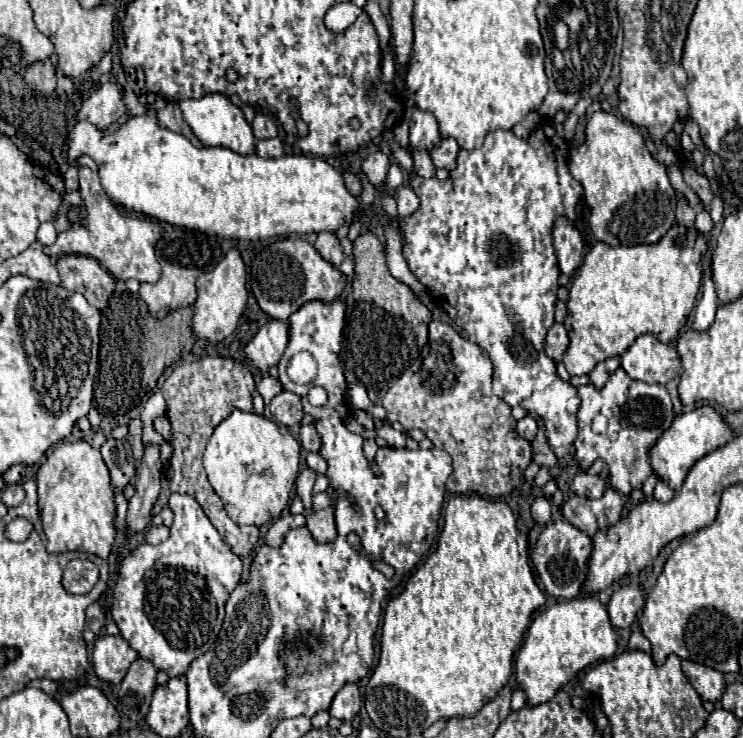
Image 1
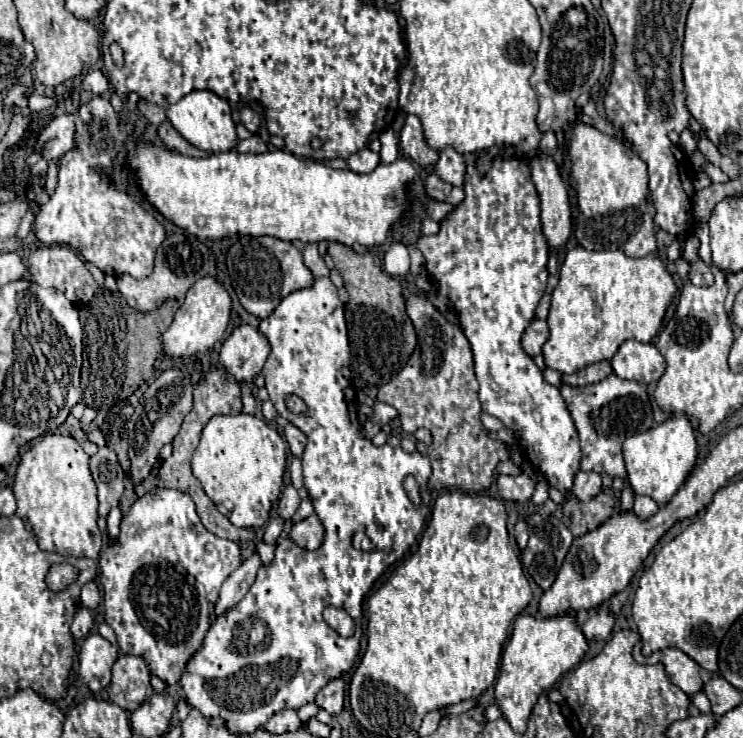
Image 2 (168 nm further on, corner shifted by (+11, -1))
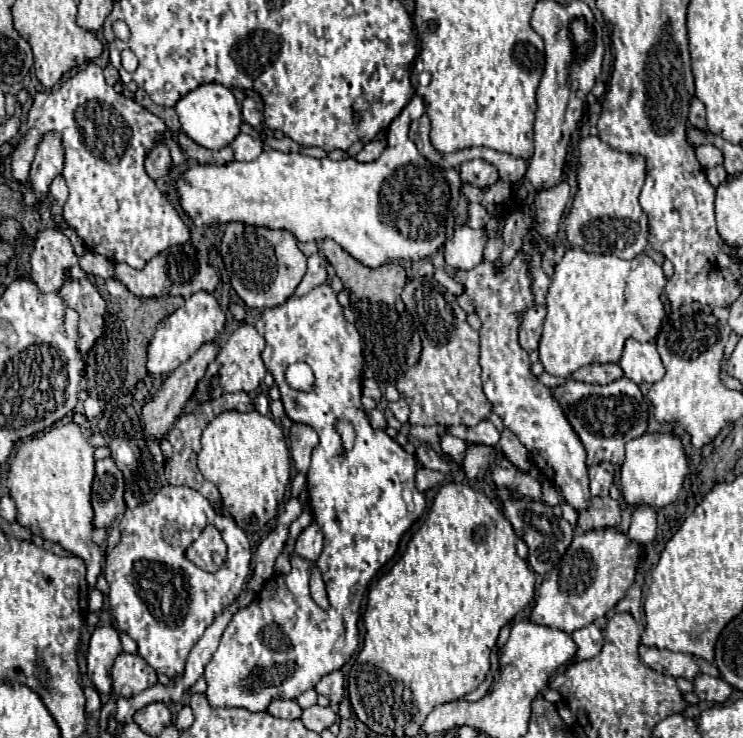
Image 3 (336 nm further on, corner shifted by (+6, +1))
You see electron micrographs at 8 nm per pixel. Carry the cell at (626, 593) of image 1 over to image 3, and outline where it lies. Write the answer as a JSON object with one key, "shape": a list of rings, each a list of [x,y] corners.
{"shape":[[[590,623],[578,631],[572,633],[572,639],[576,641],[578,645],[578,651],[576,651],[576,661],[582,661],[582,659],[590,659],[594,655],[600,653],[602,645],[604,645],[604,633],[602,633],[602,627],[598,627],[596,623]]]}

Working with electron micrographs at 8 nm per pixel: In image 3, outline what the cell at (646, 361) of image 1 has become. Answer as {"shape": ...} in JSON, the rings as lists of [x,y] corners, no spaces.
{"shape":[[[626,339],[620,367],[628,379],[634,383],[656,383],[664,377],[664,365],[654,343],[640,343],[636,339]]]}

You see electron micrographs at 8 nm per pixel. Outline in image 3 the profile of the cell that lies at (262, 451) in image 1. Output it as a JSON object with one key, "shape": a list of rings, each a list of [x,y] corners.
{"shape":[[[224,411],[214,417],[204,429],[197,466],[200,473],[218,487],[224,511],[248,533],[260,531],[276,517],[278,505],[290,483],[291,457],[284,433],[270,417],[264,417],[258,411]]]}

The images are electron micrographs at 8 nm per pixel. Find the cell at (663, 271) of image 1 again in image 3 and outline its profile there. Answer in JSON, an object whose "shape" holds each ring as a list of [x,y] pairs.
{"shape":[[[578,247],[568,249],[562,261],[556,265],[548,291],[548,315],[538,347],[544,369],[556,377],[570,377],[576,369],[590,363],[618,363],[628,337],[638,341],[654,341],[666,315],[662,301],[666,281],[668,279],[662,271],[662,265],[652,261],[646,253],[640,253],[632,261],[624,261],[614,255],[586,253]]]}

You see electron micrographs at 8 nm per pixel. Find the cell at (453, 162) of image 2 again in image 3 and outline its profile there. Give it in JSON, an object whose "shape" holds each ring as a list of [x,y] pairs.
{"shape":[[[482,159],[466,161],[460,165],[458,171],[460,171],[460,177],[464,183],[472,183],[476,187],[490,187],[492,183],[496,183],[500,179],[496,169]]]}

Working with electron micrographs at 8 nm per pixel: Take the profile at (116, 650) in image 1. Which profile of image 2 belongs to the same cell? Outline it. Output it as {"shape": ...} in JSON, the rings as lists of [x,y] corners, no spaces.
{"shape":[[[91,633],[85,637],[85,643],[79,653],[79,675],[83,683],[93,691],[101,691],[111,681],[111,667],[117,661],[117,647],[103,639],[99,633]]]}

